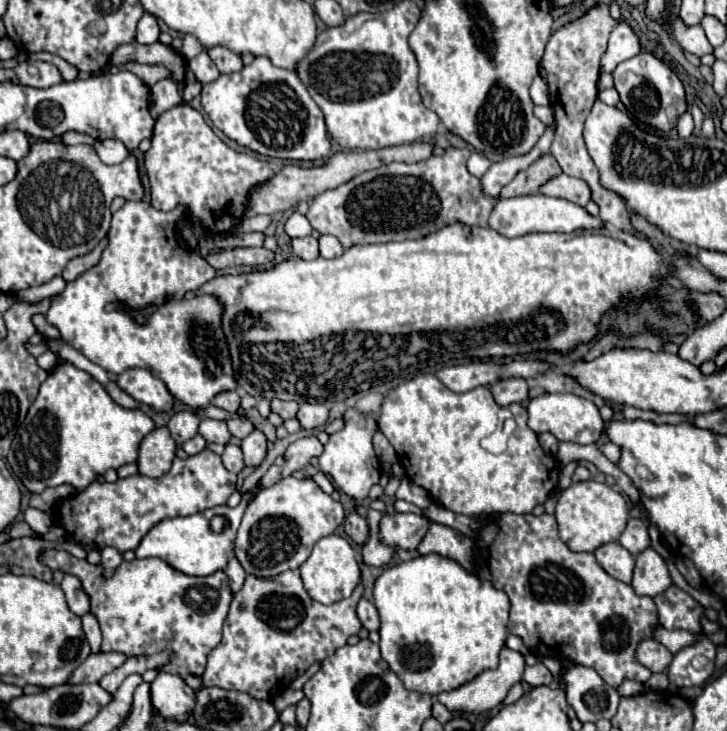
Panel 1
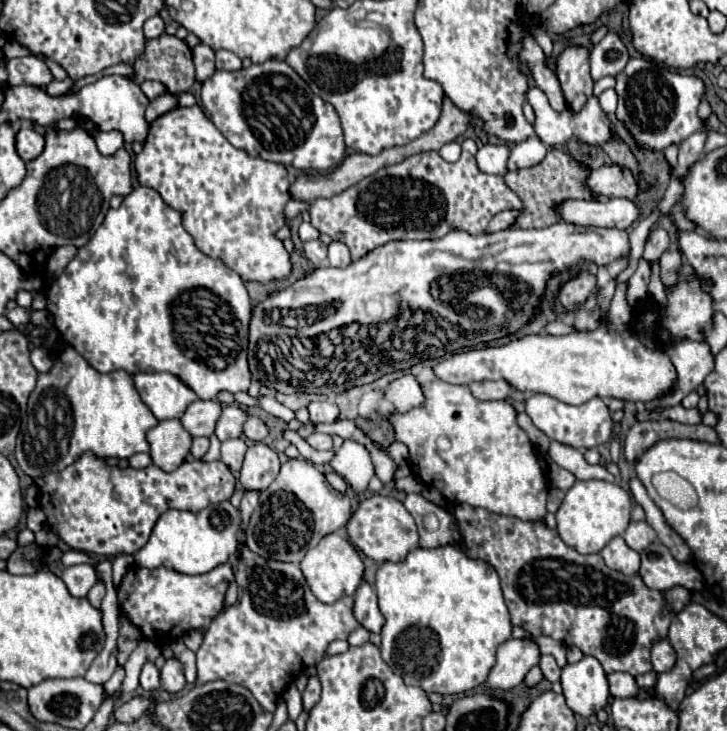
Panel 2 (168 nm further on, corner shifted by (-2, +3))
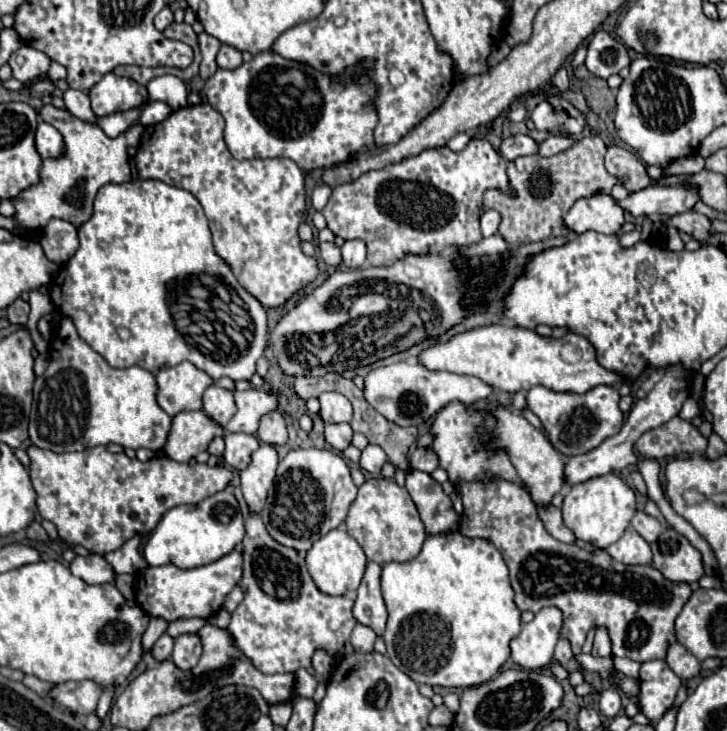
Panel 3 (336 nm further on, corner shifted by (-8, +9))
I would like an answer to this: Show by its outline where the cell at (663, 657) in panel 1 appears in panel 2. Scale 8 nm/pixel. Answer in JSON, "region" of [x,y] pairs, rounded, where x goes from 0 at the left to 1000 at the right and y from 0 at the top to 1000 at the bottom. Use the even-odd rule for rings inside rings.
{"region":[[[920,876],[901,878],[901,884],[895,886],[895,908],[904,922],[920,919],[928,911],[928,903],[931,903],[931,895],[928,895],[926,884],[920,881]]]}

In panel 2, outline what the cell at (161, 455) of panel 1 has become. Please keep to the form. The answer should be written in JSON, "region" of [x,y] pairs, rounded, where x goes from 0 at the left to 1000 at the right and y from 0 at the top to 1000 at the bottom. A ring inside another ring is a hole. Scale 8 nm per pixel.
{"region":[[[246,575],[219,577],[202,591],[202,605],[208,610],[205,621],[210,635],[219,637],[224,646],[235,646],[249,632],[254,632],[263,613],[263,596]]]}

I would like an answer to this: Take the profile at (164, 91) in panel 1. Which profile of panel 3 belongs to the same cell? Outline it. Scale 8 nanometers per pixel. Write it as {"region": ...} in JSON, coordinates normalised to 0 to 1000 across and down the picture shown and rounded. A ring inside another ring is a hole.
{"region":[[[205,140],[194,156],[194,170],[197,172],[210,172],[219,170],[221,164],[227,164],[227,159],[232,159],[232,153],[238,153],[238,148],[227,140]]]}

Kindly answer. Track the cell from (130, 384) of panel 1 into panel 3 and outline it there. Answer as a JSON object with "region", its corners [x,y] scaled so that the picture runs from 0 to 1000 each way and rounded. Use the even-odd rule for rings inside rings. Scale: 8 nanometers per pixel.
{"region":[[[249,495],[238,503],[224,503],[213,512],[219,528],[219,555],[232,566],[243,569],[252,561],[276,561],[276,542],[293,517],[276,509],[263,495]]]}

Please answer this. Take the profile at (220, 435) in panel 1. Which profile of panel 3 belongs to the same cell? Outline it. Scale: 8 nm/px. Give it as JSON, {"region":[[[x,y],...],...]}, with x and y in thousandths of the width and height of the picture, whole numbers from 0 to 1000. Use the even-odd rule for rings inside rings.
{"region":[[[343,531],[337,536],[323,536],[323,550],[326,550],[326,566],[315,575],[312,588],[351,594],[359,569],[381,561],[384,542],[378,534]]]}

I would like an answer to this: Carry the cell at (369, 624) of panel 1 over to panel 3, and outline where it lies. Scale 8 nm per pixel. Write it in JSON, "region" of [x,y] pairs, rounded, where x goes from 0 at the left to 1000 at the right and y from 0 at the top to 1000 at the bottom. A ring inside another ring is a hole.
{"region":[[[508,769],[497,802],[491,804],[491,818],[486,826],[486,845],[499,856],[513,859],[519,870],[527,867],[532,848],[532,832],[521,804],[521,788],[524,788],[524,774],[519,769]]]}

